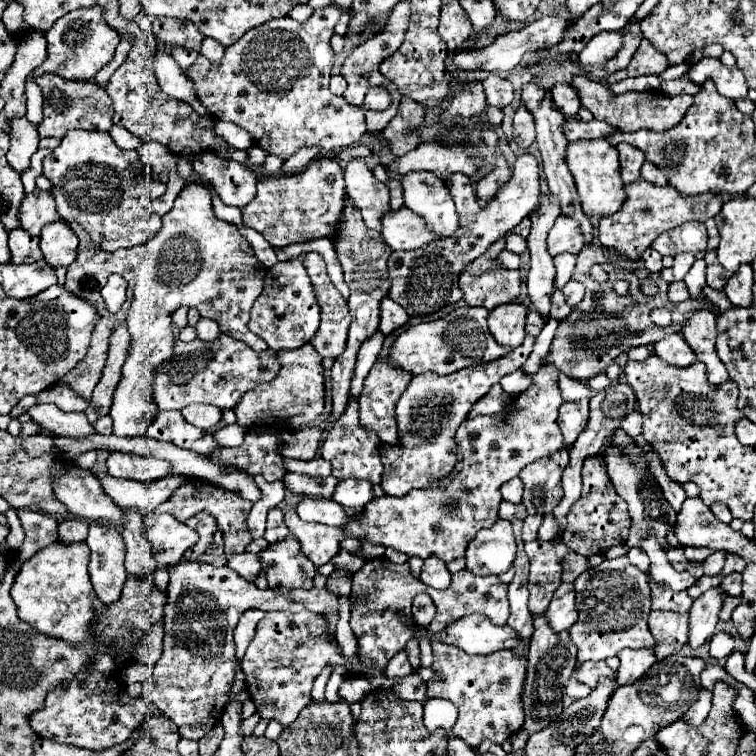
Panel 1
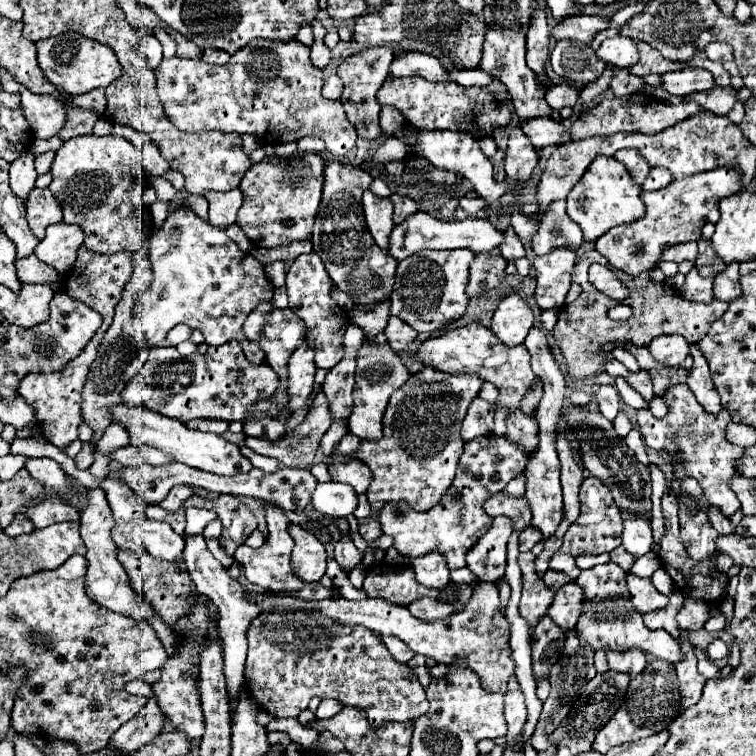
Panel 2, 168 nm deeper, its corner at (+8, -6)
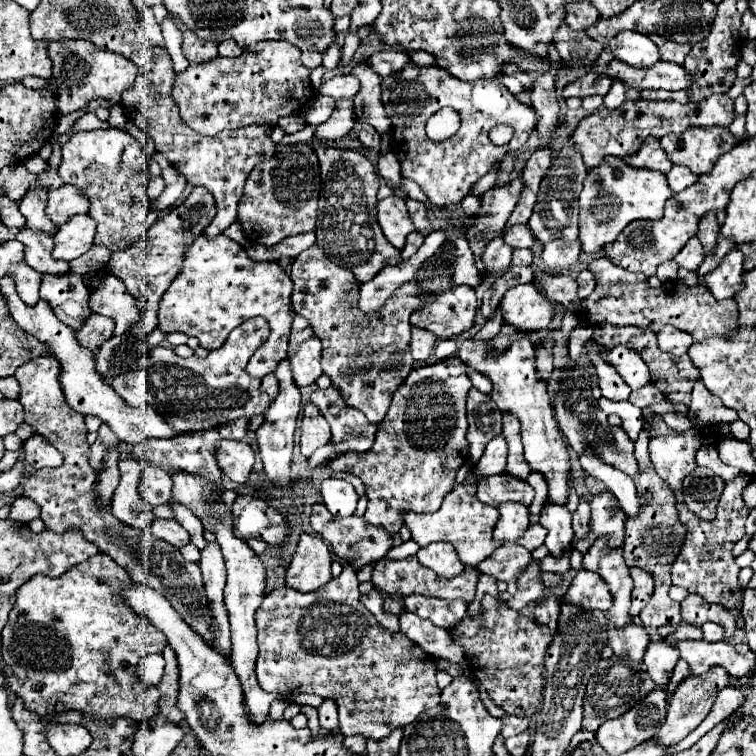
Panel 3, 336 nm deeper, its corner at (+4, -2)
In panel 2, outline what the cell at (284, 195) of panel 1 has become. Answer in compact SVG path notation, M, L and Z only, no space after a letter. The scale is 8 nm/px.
M316 153L280 163L256 163L246 171L240 189L244 203L238 211L238 225L256 247L280 247L292 241L310 239L310 231L322 199L322 167L326 161Z

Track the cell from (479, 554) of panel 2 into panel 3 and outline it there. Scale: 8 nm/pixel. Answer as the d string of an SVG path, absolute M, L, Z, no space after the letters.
M502 503L498 507L500 519L494 529L494 539L496 541L518 541L526 527L530 525L528 521L528 507L522 503Z

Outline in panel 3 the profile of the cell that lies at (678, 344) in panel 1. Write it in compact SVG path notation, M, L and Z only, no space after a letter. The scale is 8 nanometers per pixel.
M662 327L658 331L658 345L662 351L680 357L692 345L692 337L686 331L678 331L676 327Z

